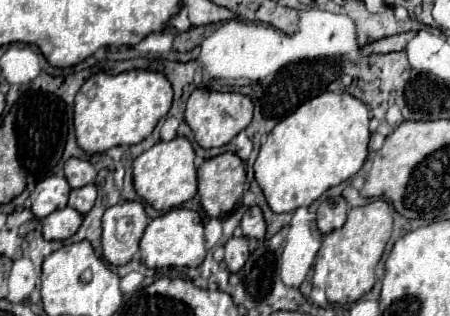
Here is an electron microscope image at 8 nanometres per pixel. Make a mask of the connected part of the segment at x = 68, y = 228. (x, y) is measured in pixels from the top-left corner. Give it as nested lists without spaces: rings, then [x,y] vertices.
[[[64,207],[60,211],[54,211],[46,219],[42,219],[42,233],[46,241],[64,241],[70,239],[82,223],[82,215],[72,209]]]

